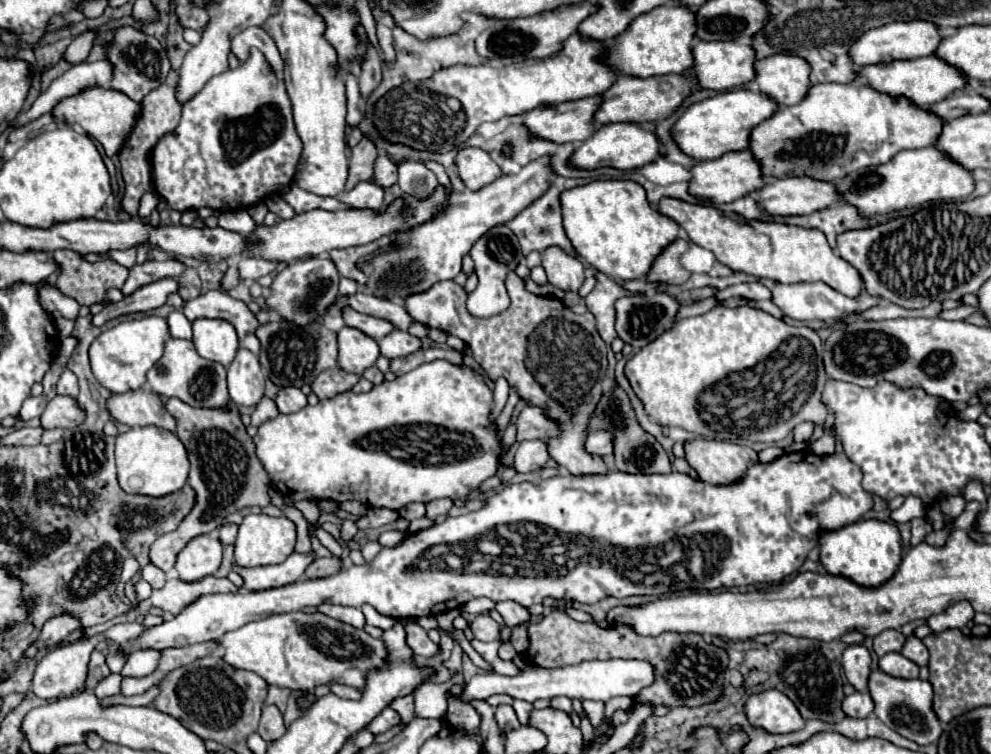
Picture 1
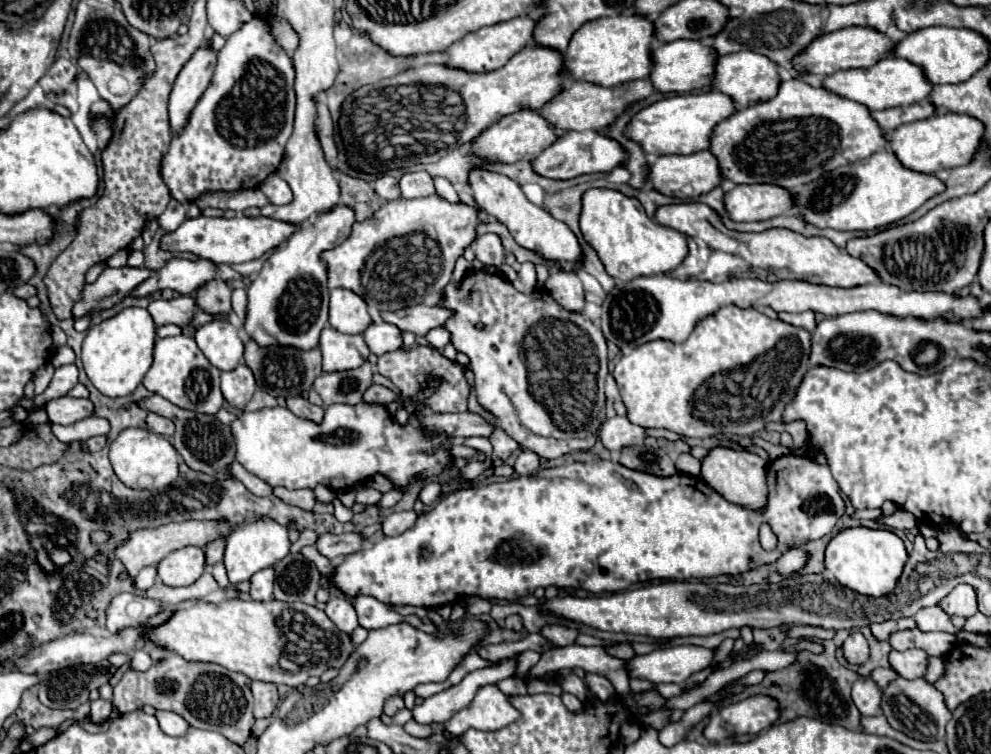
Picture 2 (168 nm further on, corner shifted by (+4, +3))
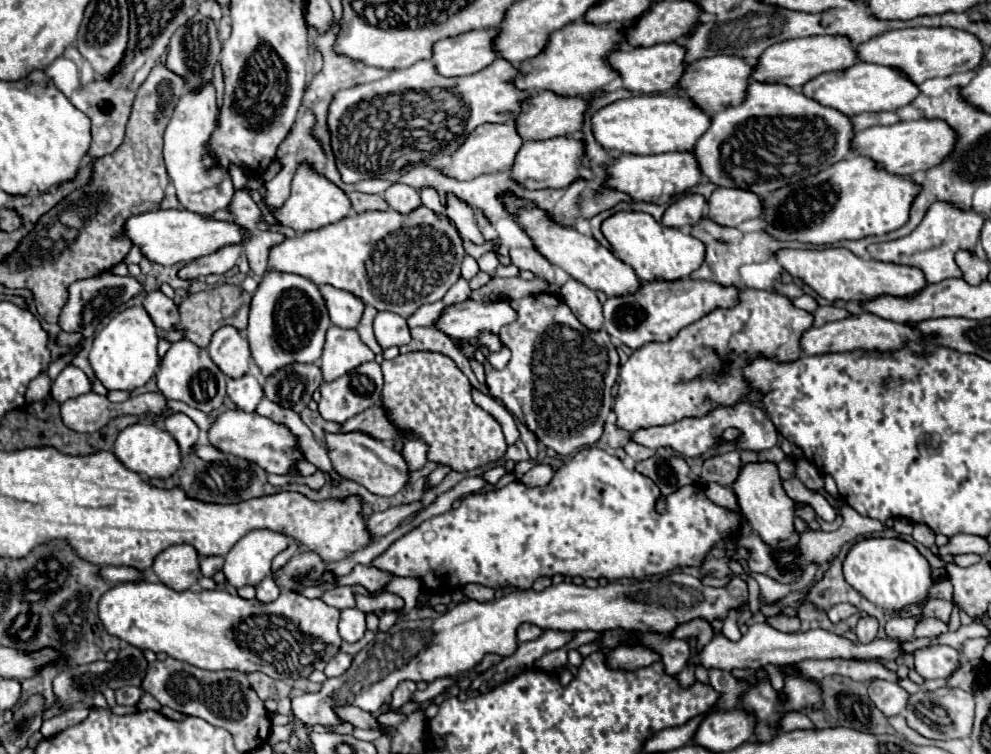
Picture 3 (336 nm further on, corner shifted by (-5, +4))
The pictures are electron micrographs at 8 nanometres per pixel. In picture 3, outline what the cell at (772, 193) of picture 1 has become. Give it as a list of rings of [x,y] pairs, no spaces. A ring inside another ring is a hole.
[[[718,188],[710,196],[710,218],[722,226],[738,226],[764,212],[762,196],[740,188]]]

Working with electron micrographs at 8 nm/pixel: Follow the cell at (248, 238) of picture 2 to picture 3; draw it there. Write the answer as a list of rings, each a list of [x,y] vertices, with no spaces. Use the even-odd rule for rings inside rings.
[[[176,208],[176,210],[154,210],[142,216],[132,216],[126,222],[126,236],[136,246],[140,246],[142,254],[152,262],[172,266],[178,262],[190,262],[200,256],[212,254],[224,246],[244,244],[250,238],[250,232],[230,220],[214,220],[184,208]]]

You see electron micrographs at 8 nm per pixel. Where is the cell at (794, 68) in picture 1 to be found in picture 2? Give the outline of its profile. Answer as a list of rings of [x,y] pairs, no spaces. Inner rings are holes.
[[[741,51],[741,53],[731,53],[725,57],[719,57],[715,61],[715,73],[713,73],[713,87],[725,95],[729,95],[735,103],[737,109],[745,109],[751,103],[767,101],[777,95],[779,87],[779,77],[777,77],[777,67],[771,59],[753,53],[753,51]]]

